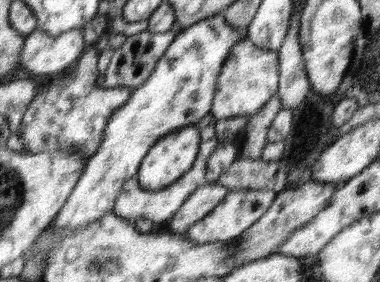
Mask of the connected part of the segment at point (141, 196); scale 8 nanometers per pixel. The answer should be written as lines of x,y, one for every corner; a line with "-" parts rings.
207,114
203,119
200,119
195,125
199,127
200,133
200,146
191,169
186,171
177,182
173,182
171,186
167,186
164,190
149,191
143,189
138,182
137,174
132,178
129,178
115,200
113,206
113,213
121,216
123,219
127,219
135,222
136,219
145,218
156,223
157,226
167,221
169,217
172,217
185,201
197,190
201,185
205,184
204,175
207,171
207,165
209,163
210,155
213,154
217,147
217,139
215,139
215,123
217,119
213,114

